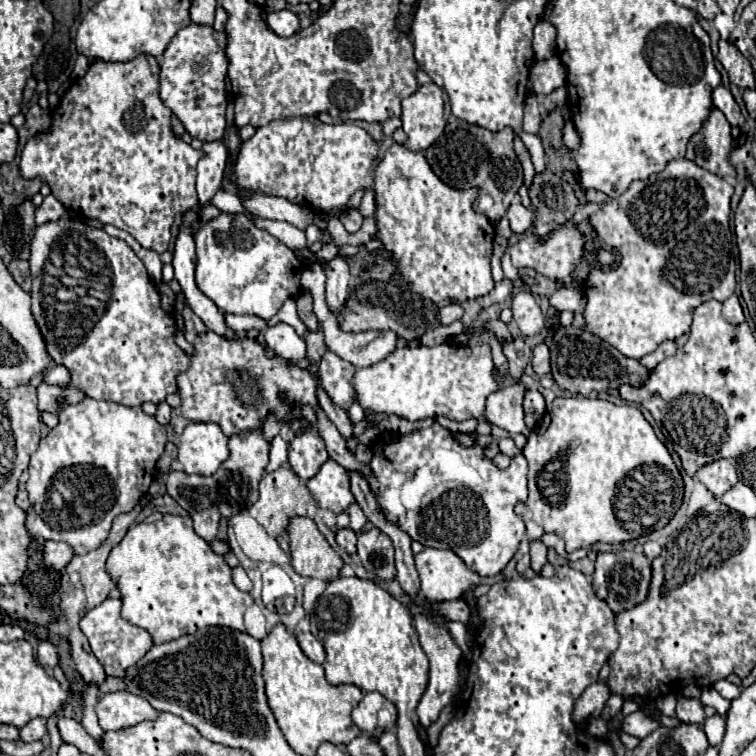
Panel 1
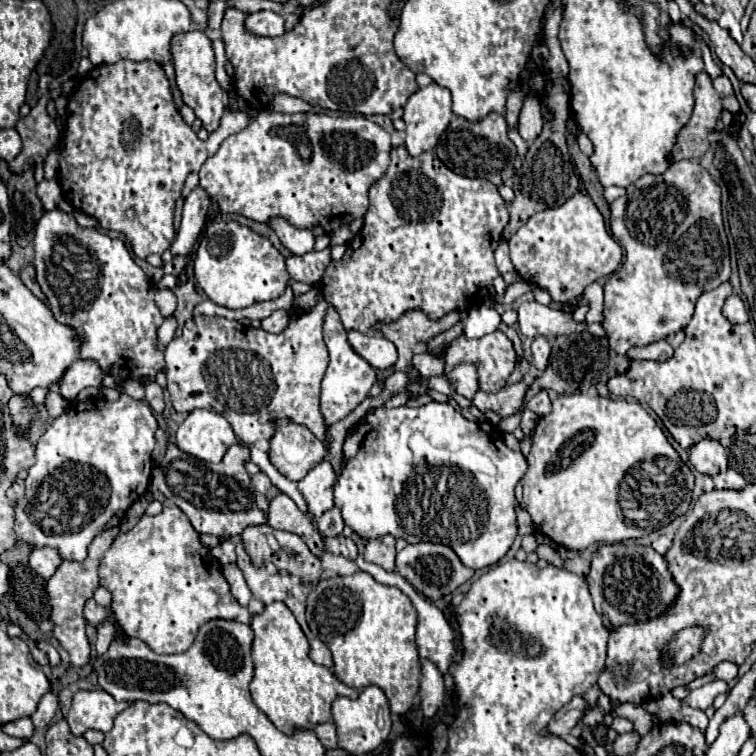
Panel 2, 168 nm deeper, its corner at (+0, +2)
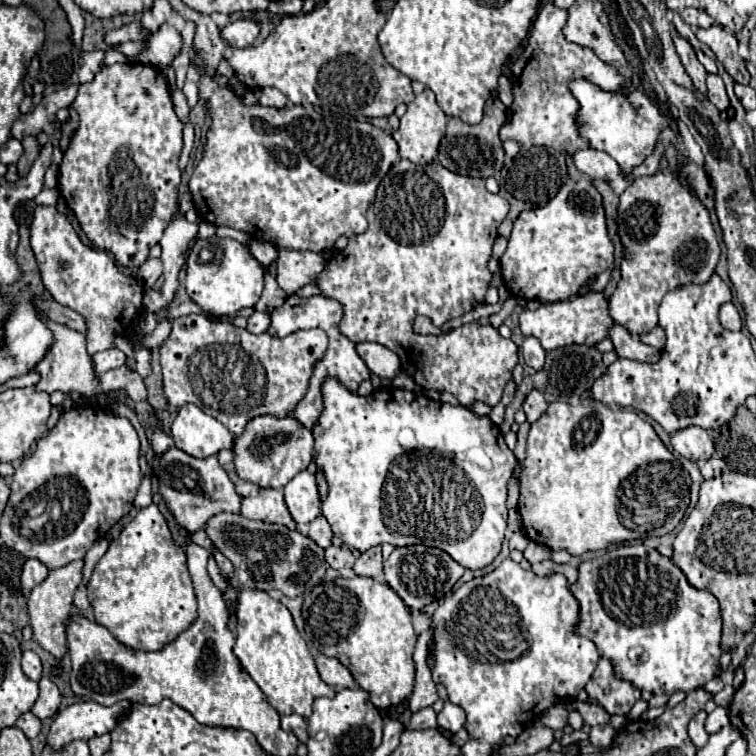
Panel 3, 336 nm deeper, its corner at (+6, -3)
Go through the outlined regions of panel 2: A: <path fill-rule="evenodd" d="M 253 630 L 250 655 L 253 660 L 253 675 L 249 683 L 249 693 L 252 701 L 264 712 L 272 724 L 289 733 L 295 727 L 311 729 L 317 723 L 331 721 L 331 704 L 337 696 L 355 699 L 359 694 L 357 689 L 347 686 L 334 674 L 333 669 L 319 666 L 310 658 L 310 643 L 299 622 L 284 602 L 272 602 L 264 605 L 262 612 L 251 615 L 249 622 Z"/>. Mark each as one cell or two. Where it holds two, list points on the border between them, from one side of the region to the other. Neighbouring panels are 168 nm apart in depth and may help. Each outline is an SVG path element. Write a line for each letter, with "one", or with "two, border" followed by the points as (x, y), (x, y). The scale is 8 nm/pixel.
A: one

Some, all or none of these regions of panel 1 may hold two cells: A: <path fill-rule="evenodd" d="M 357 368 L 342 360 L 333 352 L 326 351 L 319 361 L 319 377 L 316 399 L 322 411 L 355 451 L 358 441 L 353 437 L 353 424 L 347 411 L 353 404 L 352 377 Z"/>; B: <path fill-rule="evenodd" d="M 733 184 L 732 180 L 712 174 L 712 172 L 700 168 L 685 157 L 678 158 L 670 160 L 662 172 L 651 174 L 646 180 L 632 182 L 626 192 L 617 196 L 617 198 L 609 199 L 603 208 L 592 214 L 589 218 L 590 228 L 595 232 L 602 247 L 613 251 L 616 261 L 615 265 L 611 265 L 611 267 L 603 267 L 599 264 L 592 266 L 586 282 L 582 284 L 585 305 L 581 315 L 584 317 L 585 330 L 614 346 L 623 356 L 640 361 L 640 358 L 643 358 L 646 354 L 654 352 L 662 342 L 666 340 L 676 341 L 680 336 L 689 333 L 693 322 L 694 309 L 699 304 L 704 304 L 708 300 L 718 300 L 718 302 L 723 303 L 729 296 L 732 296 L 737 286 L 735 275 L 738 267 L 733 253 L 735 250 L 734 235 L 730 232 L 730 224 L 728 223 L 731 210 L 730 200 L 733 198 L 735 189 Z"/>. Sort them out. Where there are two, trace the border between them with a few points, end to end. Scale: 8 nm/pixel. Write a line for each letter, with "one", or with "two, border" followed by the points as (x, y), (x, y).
A: two, border (318, 384), (335, 403), (347, 410)
B: one

